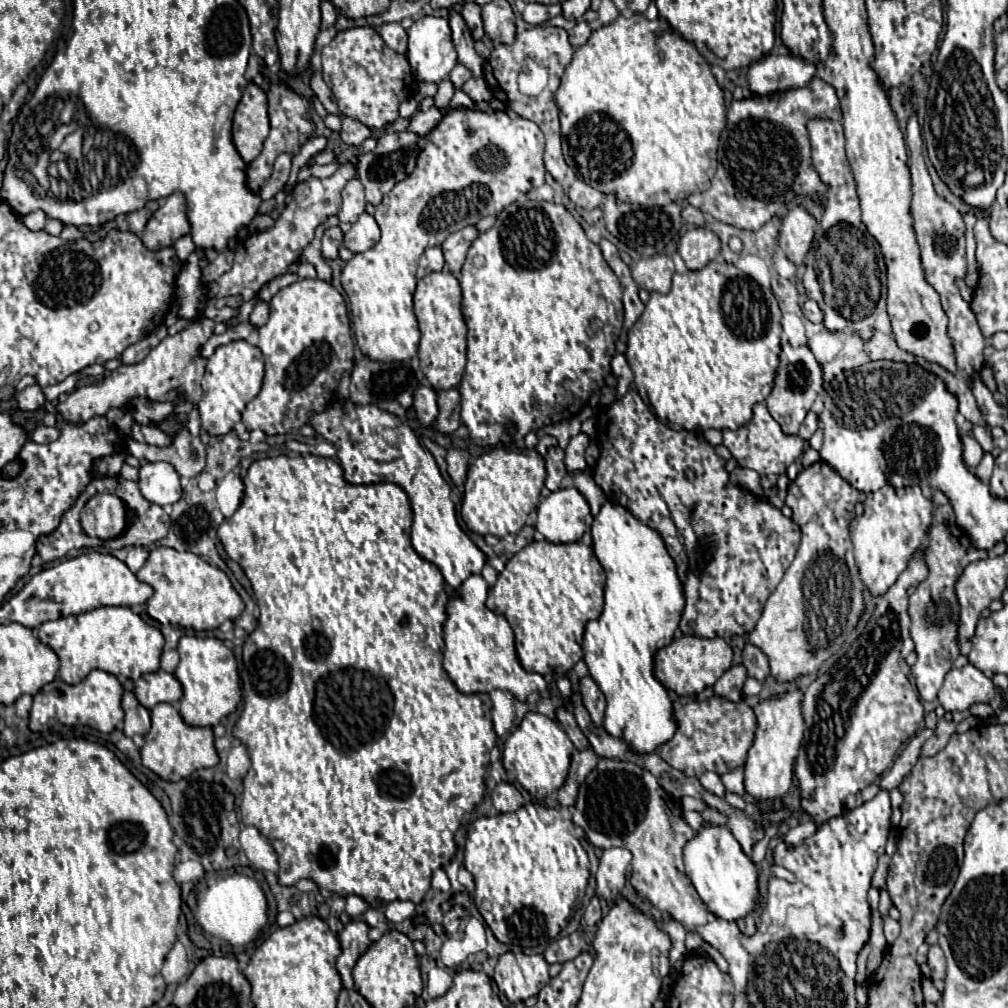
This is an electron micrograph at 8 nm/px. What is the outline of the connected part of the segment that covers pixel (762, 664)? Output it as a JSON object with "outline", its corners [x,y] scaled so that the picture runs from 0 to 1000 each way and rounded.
{"outline":[[[741,639],[737,645],[737,659],[741,663],[741,669],[751,673],[751,675],[759,675],[763,671],[763,655],[759,653],[757,645],[753,645],[747,639]]]}

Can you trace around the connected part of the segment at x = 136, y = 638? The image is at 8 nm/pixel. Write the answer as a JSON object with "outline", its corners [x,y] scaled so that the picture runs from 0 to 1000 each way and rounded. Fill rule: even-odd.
{"outline":[[[102,601],[78,611],[43,617],[37,625],[37,633],[59,651],[59,671],[66,679],[78,679],[94,663],[134,677],[140,669],[158,665],[158,653],[164,639],[162,629],[156,623],[146,619],[138,609],[130,607],[130,603],[122,601]]]}

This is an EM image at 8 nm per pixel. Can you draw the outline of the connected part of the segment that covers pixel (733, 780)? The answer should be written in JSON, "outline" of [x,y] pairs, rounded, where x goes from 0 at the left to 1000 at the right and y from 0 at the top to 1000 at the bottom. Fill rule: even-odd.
{"outline":[[[729,762],[729,764],[721,766],[721,768],[717,768],[717,770],[715,770],[715,774],[717,774],[717,778],[719,778],[721,786],[733,788],[735,792],[739,792],[739,790],[741,790],[739,780],[737,780],[737,762]]]}

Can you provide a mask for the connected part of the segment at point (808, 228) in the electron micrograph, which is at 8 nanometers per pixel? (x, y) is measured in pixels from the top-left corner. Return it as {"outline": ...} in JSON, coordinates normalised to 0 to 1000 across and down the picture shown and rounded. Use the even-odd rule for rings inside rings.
{"outline":[[[791,204],[783,208],[783,212],[777,216],[777,224],[773,230],[773,244],[779,250],[779,254],[787,262],[797,262],[807,234],[809,234],[809,216],[797,206]]]}

